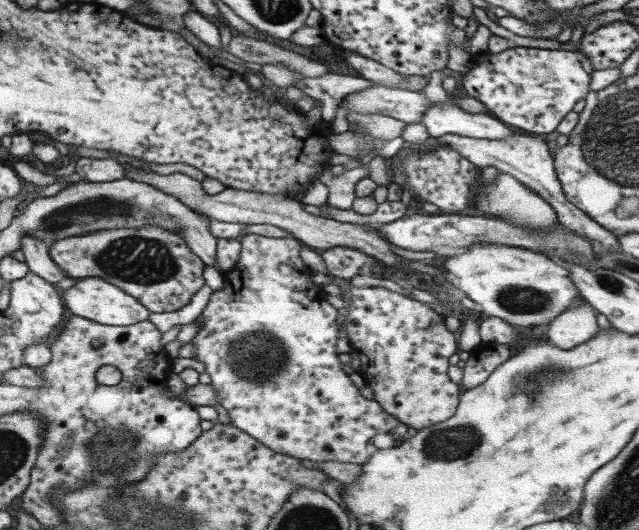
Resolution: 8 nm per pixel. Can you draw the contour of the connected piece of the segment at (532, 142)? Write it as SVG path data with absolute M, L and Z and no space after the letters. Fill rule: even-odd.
M445 134L436 138L436 140L440 145L450 146L452 149L459 151L460 155L463 155L470 163L477 165L479 168L492 166L498 171L503 171L514 177L514 179L517 179L524 187L527 187L530 191L540 196L552 208L554 214L556 214L557 223L563 229L570 230L579 236L593 241L604 250L620 250L616 236L612 235L607 229L600 227L600 225L592 221L586 214L582 213L580 209L577 209L566 201L561 190L560 182L557 180L553 168L553 159L550 156L550 152L548 152L545 138L546 135L531 137L512 135L502 140L490 140Z

